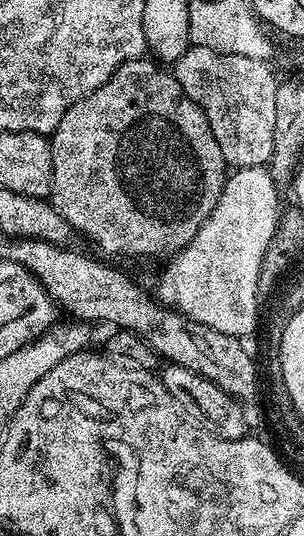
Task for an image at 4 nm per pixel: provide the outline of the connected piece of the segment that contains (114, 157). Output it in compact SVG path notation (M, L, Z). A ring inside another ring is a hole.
M148 59L125 61L100 87L68 106L60 126L49 137L52 186L48 199L71 229L87 236L106 258L165 257L186 247L226 185L228 165L224 154L220 154L220 142L216 142L212 126L208 126L208 118L204 118L204 110L184 94L173 71Z

